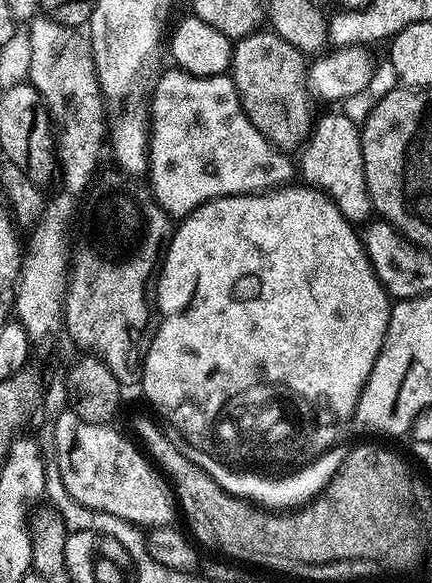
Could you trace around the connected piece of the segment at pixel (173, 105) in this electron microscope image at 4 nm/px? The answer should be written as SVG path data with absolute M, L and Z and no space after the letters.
M170 67L155 83L154 98L148 104L148 146L149 188L154 200L170 219L189 217L191 211L201 207L205 201L268 191L293 182L296 177L295 162L293 165L283 150L274 148L264 139L264 135L260 135L260 131L256 131L256 127L252 127L248 115L242 109L234 78L230 75L197 77L185 73L183 69Z

